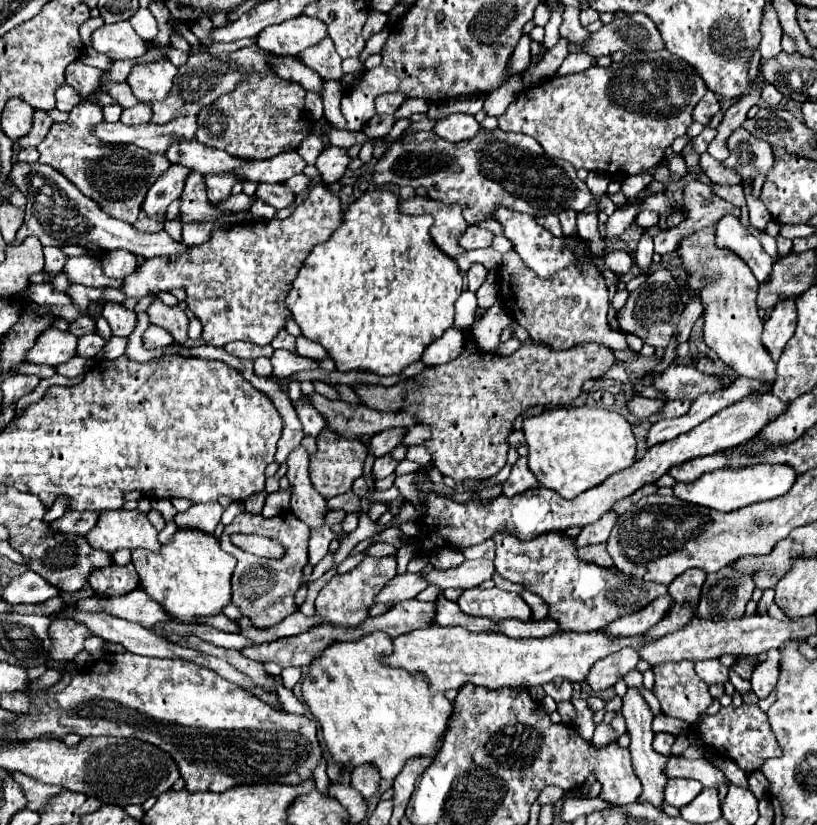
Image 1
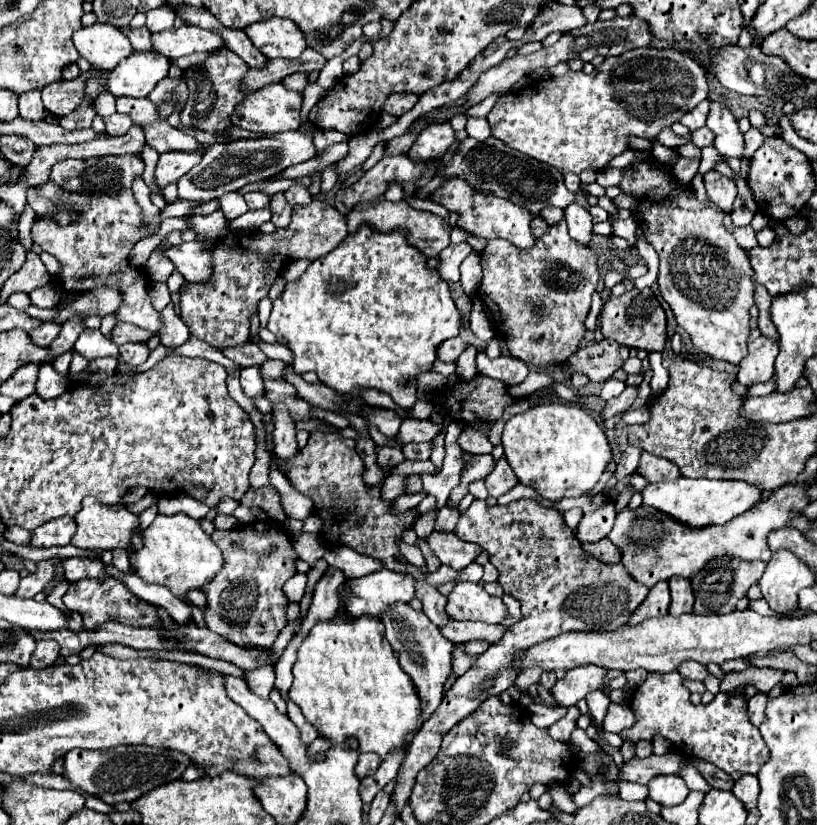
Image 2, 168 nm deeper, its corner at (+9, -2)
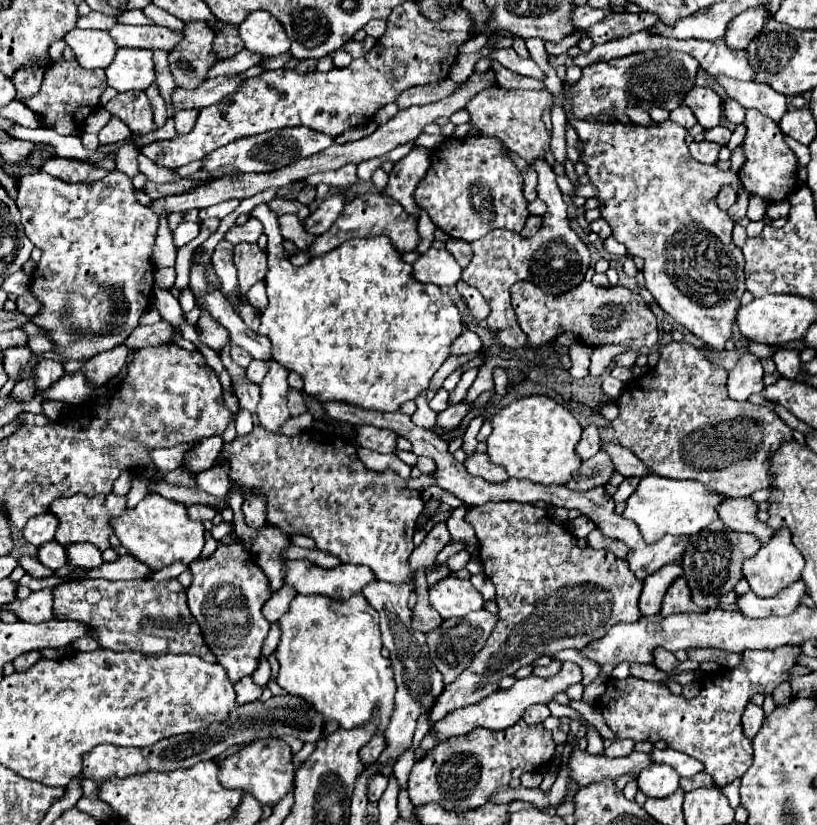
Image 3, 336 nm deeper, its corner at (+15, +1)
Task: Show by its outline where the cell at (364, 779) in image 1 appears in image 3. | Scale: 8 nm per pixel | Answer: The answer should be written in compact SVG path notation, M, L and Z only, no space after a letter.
M381 735L381 737L373 737L373 739L359 751L359 757L361 757L363 765L371 765L373 761L377 761L379 753L383 751L383 747L385 747L385 737L383 737L383 735Z

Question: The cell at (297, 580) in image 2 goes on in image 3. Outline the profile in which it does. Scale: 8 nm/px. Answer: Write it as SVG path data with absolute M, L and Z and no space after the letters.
M283 583L283 587L279 591L273 593L273 597L263 605L263 615L267 617L267 621L279 621L281 615L289 609L289 603L293 601L293 597L297 595L295 587Z

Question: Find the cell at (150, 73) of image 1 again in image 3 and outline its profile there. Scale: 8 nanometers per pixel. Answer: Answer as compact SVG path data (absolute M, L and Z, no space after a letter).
M119 49L113 63L105 69L107 85L123 91L143 91L155 81L153 51L149 49Z

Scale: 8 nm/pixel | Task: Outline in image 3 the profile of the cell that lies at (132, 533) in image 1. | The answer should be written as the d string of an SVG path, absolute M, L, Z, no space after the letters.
M81 493L73 495L73 497L63 497L59 501L53 501L53 505L49 507L51 513L55 513L61 521L55 539L61 545L71 545L71 543L93 543L95 547L99 547L101 551L109 549L109 535L111 535L111 519L125 513L127 505L125 505L125 497L119 497L115 493L109 495L97 495L97 497L85 497Z

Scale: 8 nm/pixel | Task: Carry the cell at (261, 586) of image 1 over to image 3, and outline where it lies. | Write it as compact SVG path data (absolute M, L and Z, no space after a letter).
M241 541L229 545L219 543L211 557L199 557L189 571L193 573L193 583L187 589L187 605L201 627L205 643L213 649L219 663L227 669L229 679L235 683L251 675L259 665L261 647L269 633L269 621L263 617L261 607L273 595L271 583Z

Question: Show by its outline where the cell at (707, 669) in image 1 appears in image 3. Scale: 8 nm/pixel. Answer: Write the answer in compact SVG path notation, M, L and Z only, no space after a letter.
M657 649L653 655L655 655L655 665L657 665L661 671L671 673L671 671L675 671L675 669L677 669L677 665L679 665L677 657L675 657L673 653L665 651L665 649Z

